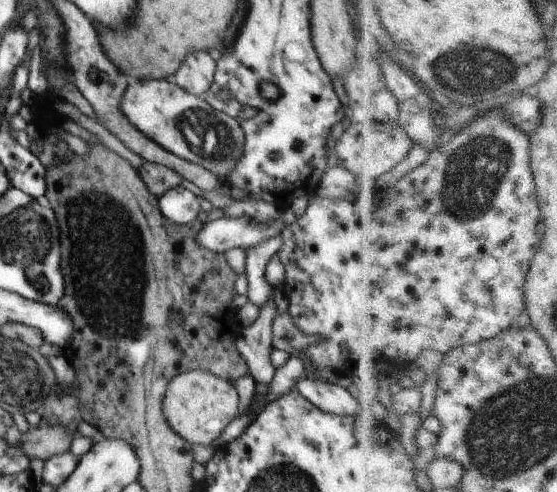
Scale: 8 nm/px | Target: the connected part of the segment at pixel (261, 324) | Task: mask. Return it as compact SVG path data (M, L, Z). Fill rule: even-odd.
M274 293L270 295L270 299L264 303L264 305L258 305L260 313L258 313L258 319L254 321L250 327L243 328L240 338L235 341L234 347L242 360L245 361L245 365L248 365L246 373L251 375L255 383L264 383L269 385L271 379L274 379L276 375L276 369L270 362L270 352L273 350L272 341L272 325L274 325L274 319L278 315L278 310L274 303Z

